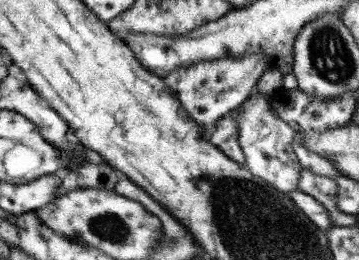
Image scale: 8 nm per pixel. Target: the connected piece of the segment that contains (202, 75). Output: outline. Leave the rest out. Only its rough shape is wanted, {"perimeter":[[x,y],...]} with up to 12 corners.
{"perimeter":[[248,53],[180,65],[162,81],[209,138],[271,67]]}

